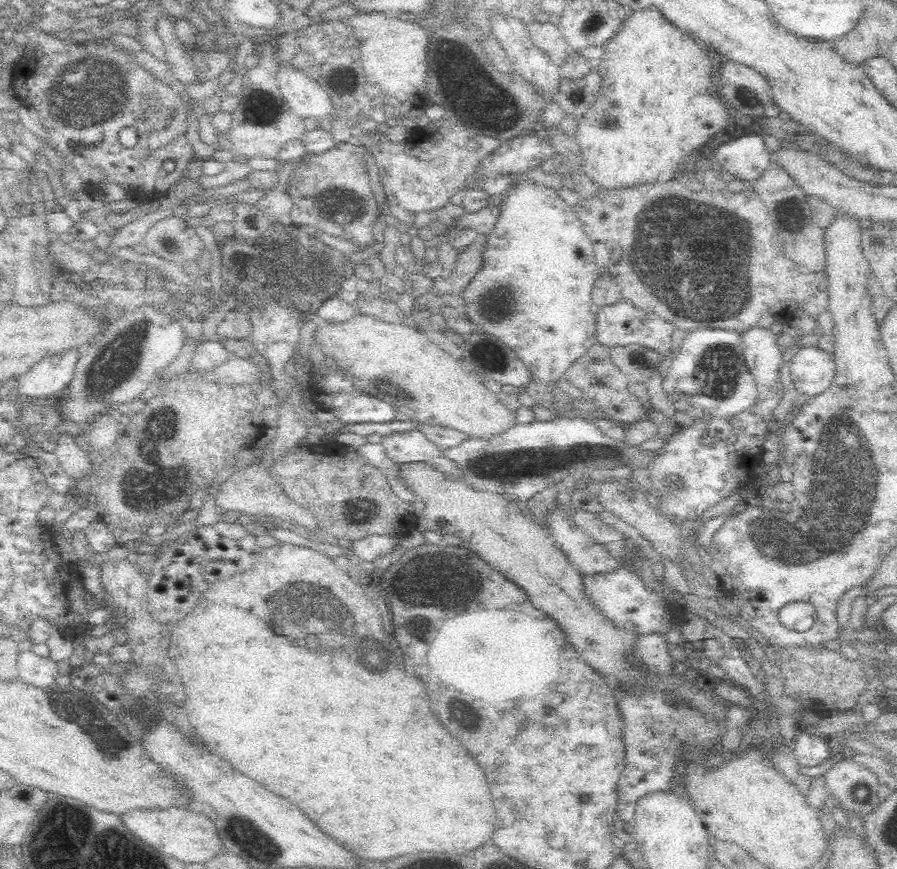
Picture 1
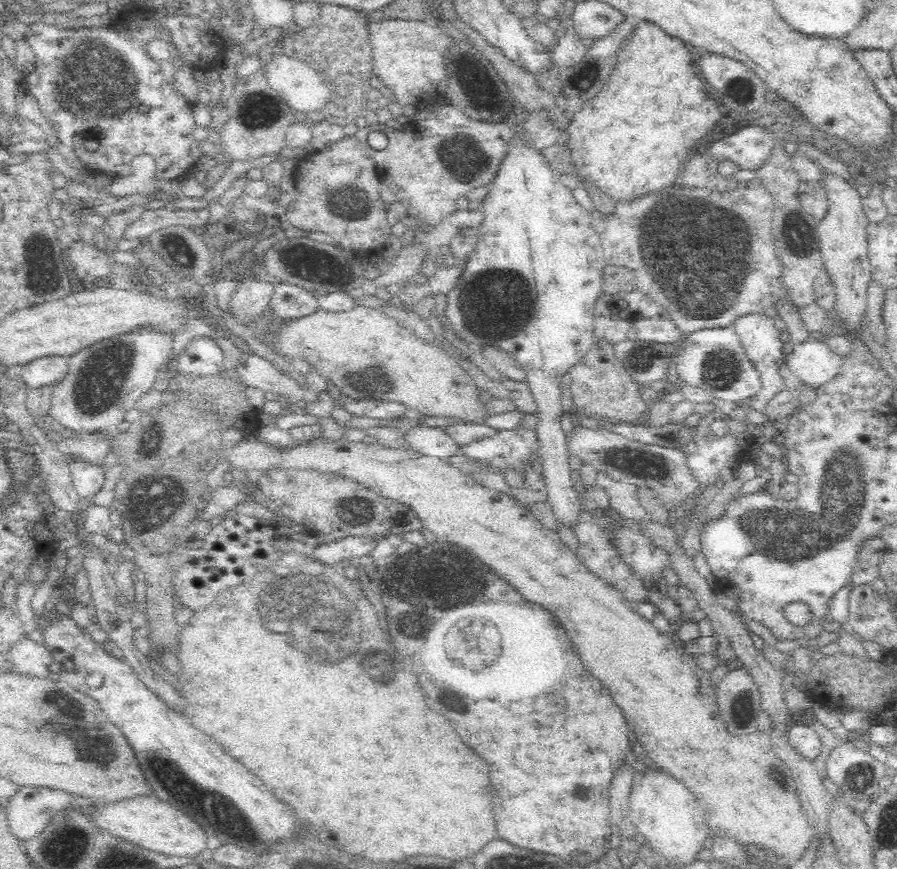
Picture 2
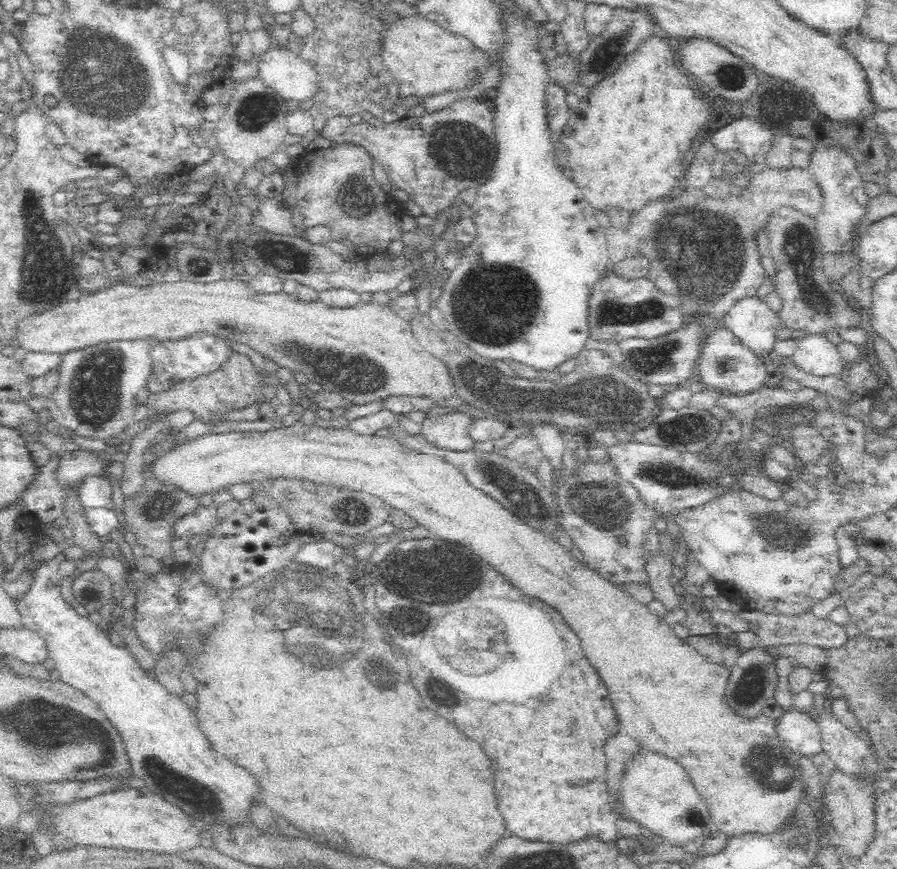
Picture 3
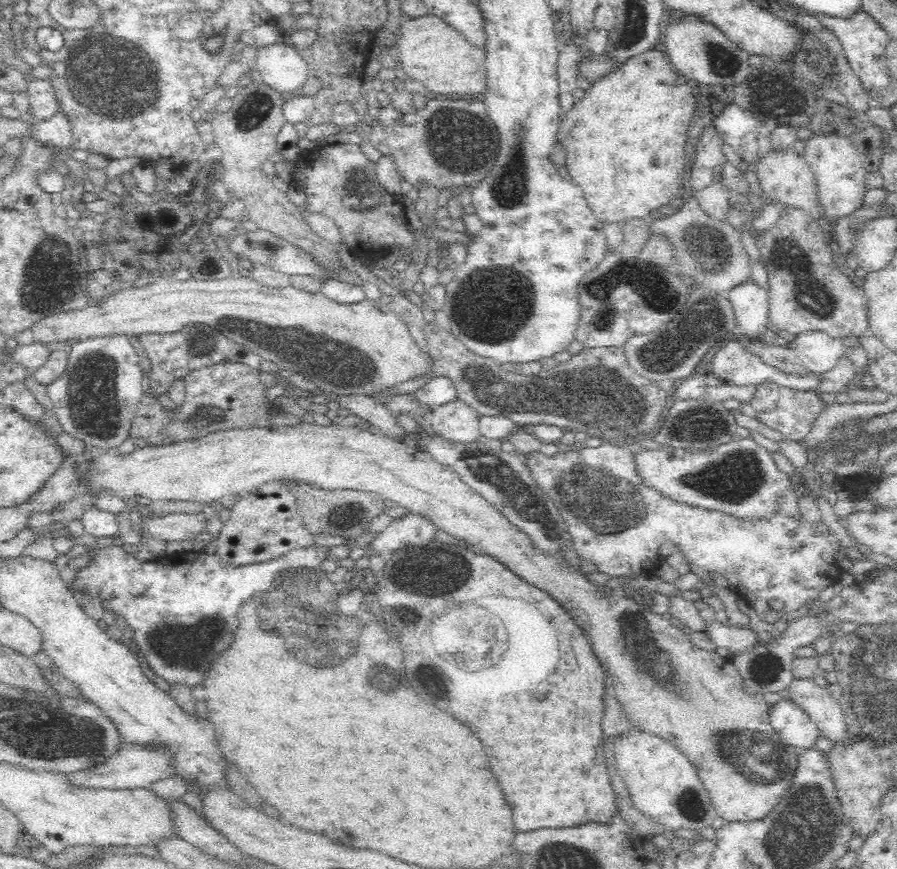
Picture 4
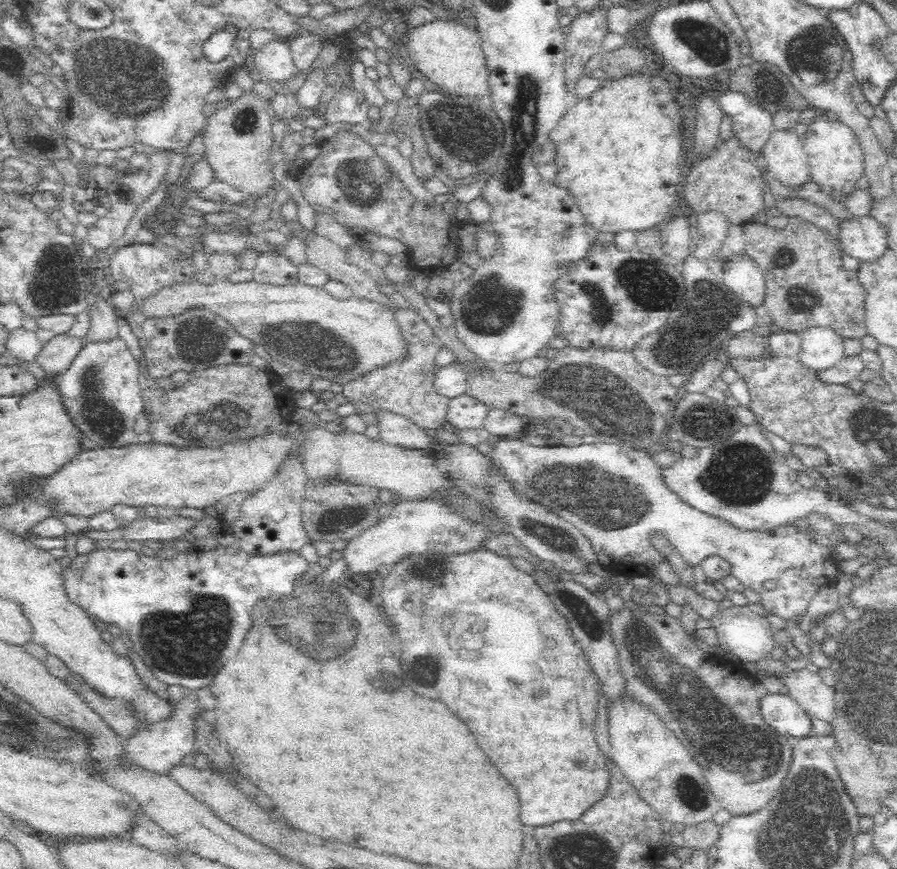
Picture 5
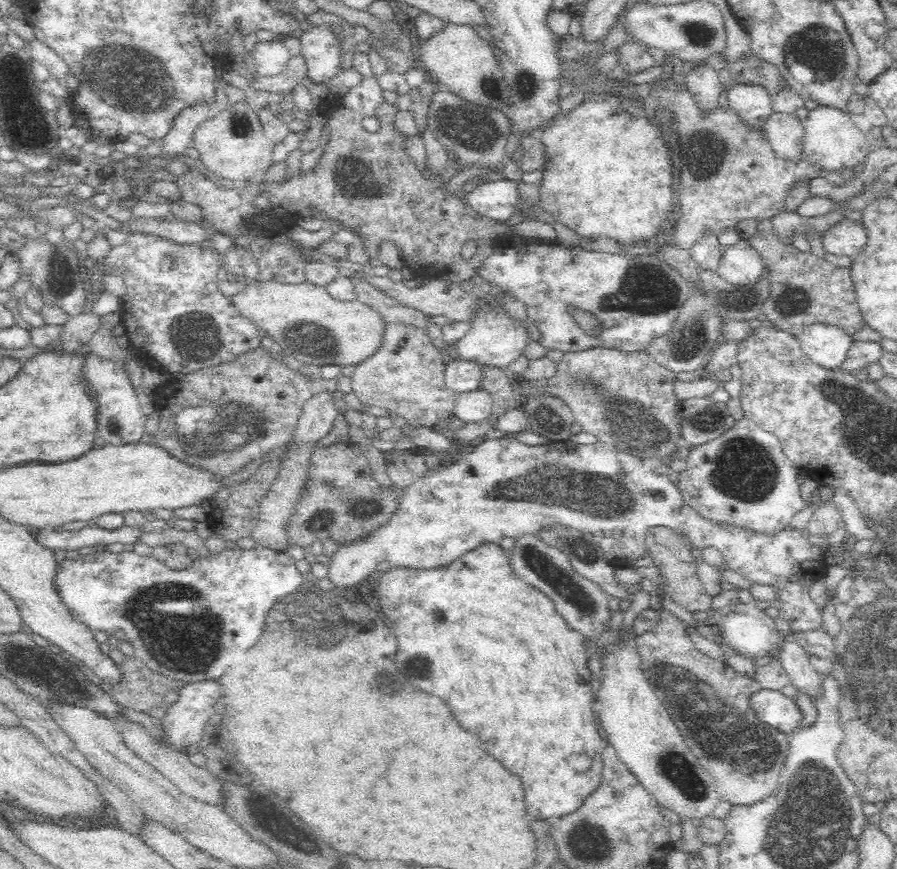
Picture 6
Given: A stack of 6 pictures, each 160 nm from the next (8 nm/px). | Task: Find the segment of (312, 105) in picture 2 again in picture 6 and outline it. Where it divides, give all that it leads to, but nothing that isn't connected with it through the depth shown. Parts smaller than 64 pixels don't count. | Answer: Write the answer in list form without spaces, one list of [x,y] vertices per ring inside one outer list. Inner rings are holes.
[[[280,38],[258,42],[251,53],[253,63],[260,77],[274,78],[285,69],[290,60],[290,52]]]

